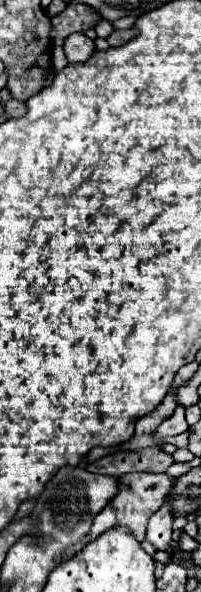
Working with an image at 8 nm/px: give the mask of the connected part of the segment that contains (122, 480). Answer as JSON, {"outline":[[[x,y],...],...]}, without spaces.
{"outline":[[[126,473],[126,475],[118,477],[118,483],[120,485],[118,485],[116,497],[96,515],[94,525],[92,525],[92,535],[88,535],[88,539],[84,539],[84,543],[96,539],[100,533],[104,533],[106,529],[116,527],[116,525],[128,527],[136,535],[136,539],[144,541],[148,517],[162,507],[164,495],[168,493],[168,487],[172,485],[172,477],[166,475],[166,473],[160,473],[160,475],[154,475],[154,473]]]}

